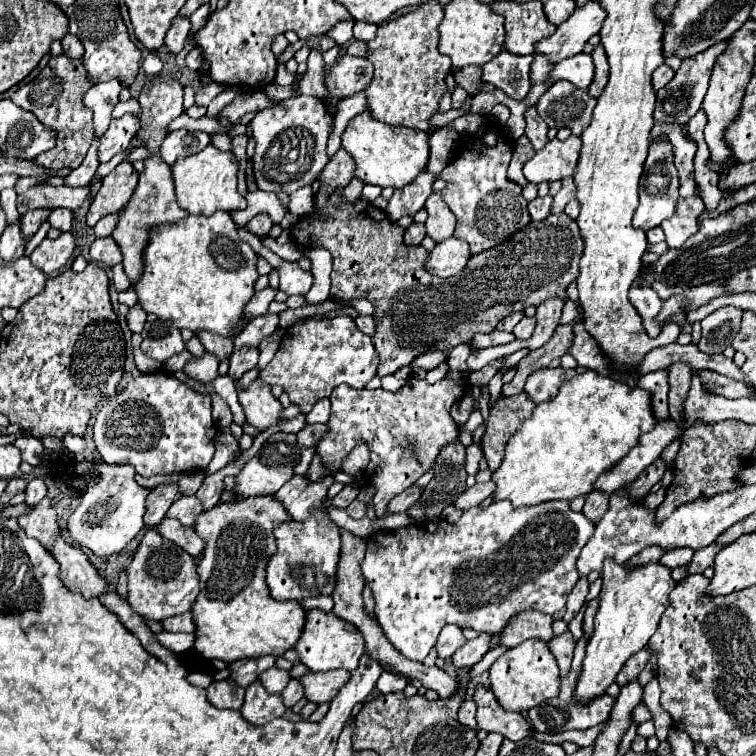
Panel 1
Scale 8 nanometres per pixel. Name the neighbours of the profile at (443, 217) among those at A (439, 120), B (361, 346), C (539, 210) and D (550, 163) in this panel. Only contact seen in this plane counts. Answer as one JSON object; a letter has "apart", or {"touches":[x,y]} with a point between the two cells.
{"A":"apart","B":"apart","C":"apart","D":"apart"}

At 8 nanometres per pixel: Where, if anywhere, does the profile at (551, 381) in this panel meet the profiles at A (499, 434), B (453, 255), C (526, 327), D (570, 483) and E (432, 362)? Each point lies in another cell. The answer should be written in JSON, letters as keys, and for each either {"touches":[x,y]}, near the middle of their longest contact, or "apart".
{"A":{"touches":[529,397]},"B":"apart","C":"apart","D":{"touches":[558,391]},"E":"apart"}

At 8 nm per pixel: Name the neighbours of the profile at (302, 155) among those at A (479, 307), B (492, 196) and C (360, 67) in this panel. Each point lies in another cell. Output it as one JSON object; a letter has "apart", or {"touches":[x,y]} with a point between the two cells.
{"A":{"touches":[324,167]},"B":"apart","C":{"touches":[327,109]}}

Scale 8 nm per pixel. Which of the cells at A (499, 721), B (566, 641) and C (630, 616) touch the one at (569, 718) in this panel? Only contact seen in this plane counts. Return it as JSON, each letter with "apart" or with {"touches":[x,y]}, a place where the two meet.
{"A":{"touches":[528,721]},"B":{"touches":[571,662]},"C":{"touches":[578,678]}}

